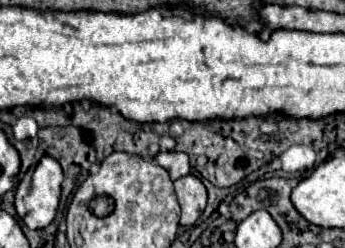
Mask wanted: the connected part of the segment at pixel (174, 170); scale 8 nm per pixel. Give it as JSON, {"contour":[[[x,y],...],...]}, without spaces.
{"contour":[[[159,152],[155,156],[155,162],[169,172],[171,180],[177,180],[181,176],[187,176],[191,172],[189,156],[185,152]]]}

